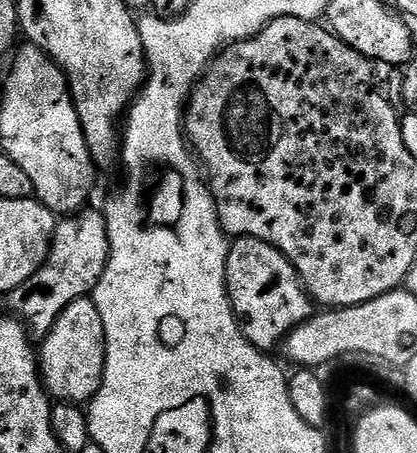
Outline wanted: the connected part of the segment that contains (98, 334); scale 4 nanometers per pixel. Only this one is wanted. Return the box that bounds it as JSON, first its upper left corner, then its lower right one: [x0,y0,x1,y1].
[38,297,106,404]

